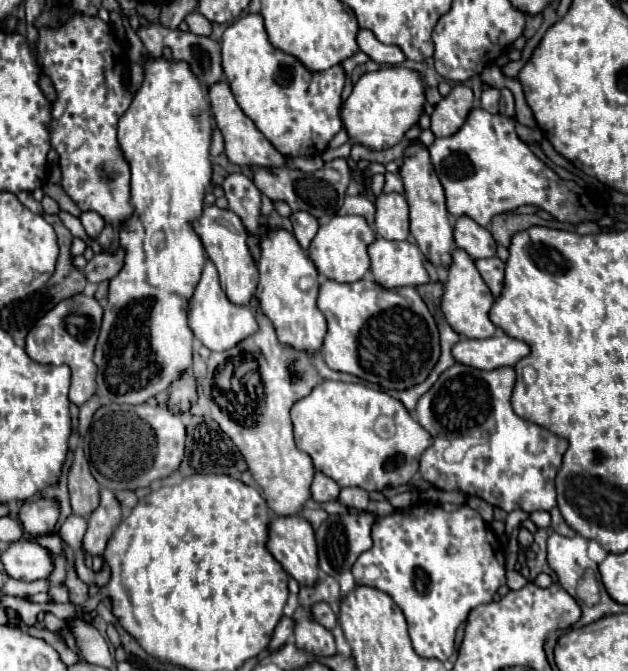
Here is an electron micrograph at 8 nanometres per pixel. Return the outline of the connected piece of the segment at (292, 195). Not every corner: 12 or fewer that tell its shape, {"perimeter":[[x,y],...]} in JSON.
{"perimeter":[[337,158],[305,174],[251,168],[255,186],[291,210],[333,216],[351,180]]}

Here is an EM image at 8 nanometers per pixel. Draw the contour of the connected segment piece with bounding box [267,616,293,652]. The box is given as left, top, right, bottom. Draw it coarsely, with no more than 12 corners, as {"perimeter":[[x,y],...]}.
{"perimeter":[[287,616],[279,620],[269,652],[279,648],[293,634],[293,620]]}

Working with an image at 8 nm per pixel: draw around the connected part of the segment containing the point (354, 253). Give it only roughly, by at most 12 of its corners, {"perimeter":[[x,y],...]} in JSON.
{"perimeter":[[333,216],[307,254],[317,272],[357,282],[375,236],[361,216]]}

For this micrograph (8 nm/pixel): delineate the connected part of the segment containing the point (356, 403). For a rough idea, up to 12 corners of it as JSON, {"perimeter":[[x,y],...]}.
{"perimeter":[[319,382],[297,446],[341,488],[409,484],[431,434],[401,400]]}

